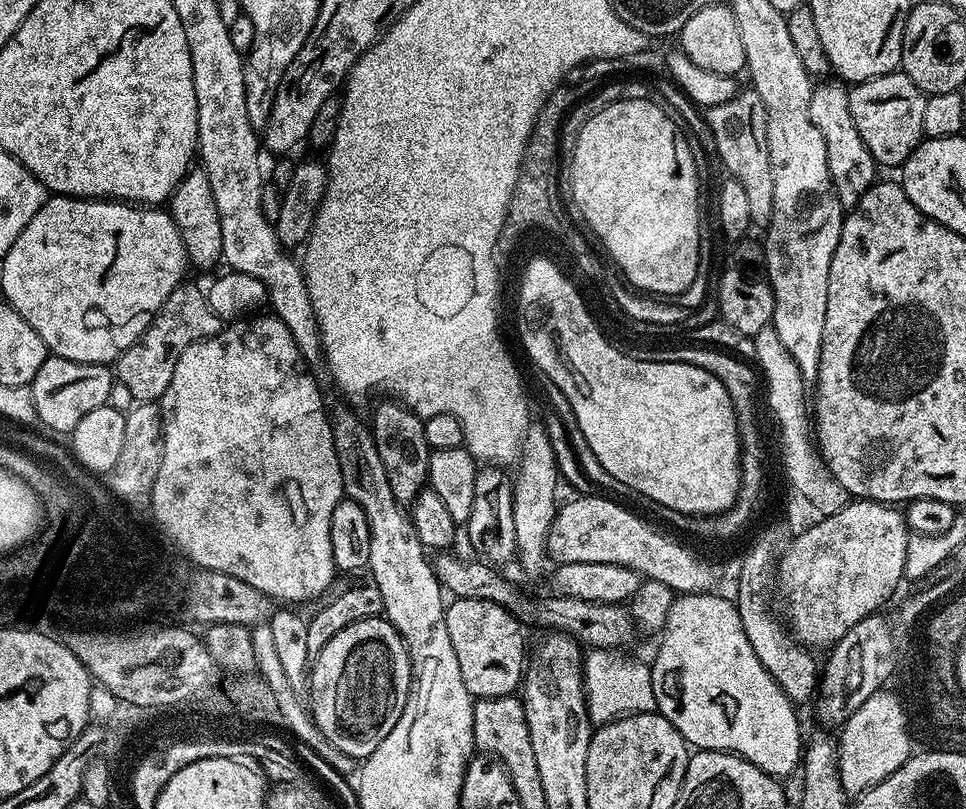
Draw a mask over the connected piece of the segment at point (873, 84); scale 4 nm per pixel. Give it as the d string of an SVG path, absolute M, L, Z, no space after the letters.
M902 70L882 74L873 80L863 80L847 90L847 109L858 138L877 165L899 169L925 139L922 126L922 113L926 110L925 93Z

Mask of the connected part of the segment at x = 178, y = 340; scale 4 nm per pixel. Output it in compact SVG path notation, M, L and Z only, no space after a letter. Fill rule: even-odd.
M181 282L166 298L161 308L157 308L154 315L147 321L148 329L121 351L114 364L114 372L124 383L124 388L136 402L156 402L160 395L170 386L170 378L174 378L174 366L186 350L199 340L207 336L215 336L222 327L221 317L210 306L205 289L196 284Z

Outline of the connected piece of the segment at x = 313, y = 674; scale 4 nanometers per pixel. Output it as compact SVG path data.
M384 618L359 620L350 626L346 626L338 634L334 634L334 638L330 638L330 642L326 642L324 648L314 658L314 667L310 672L310 695L312 694L310 715L312 720L315 721L315 725L324 732L325 736L328 736L332 740L334 746L340 748L347 755L355 758L366 758L380 745L382 738L386 738L386 734L390 734L390 730L394 730L394 722L398 722L398 718L406 706L406 698L408 697L410 685L412 685L412 671L408 665L408 651L405 650L404 640L396 632L395 626L389 624Z

